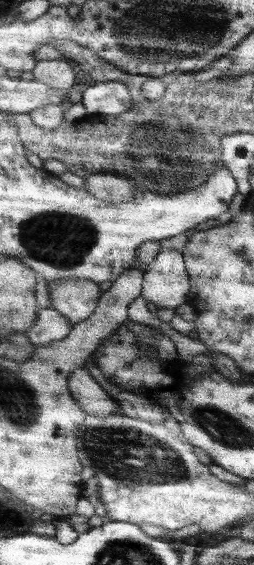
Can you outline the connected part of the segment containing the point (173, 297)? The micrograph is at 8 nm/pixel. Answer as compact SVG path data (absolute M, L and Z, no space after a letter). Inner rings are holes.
M162 250L158 258L144 272L144 292L142 298L152 302L156 308L176 310L188 304L194 292L194 282L186 266L186 256L180 250Z

